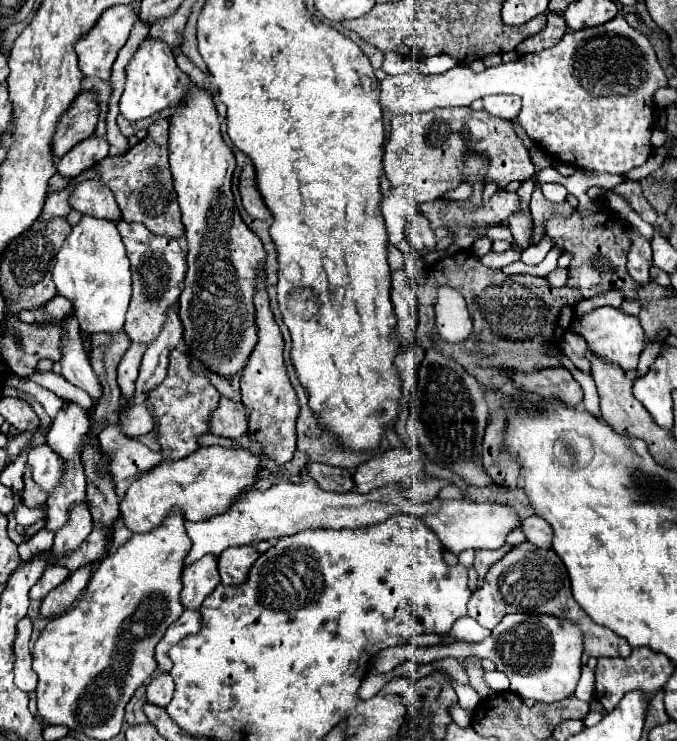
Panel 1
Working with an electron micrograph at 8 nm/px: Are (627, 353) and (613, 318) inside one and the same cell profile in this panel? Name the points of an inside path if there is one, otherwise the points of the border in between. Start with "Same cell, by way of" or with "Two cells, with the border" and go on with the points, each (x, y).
Same cell, by way of (616, 336)

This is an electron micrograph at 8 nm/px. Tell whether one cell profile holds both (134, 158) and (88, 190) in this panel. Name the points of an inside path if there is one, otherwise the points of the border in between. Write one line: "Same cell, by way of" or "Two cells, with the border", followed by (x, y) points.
Two cells, with the border (81, 180), (95, 178), (102, 181), (109, 189), (112, 189), (122, 211), (122, 220)

